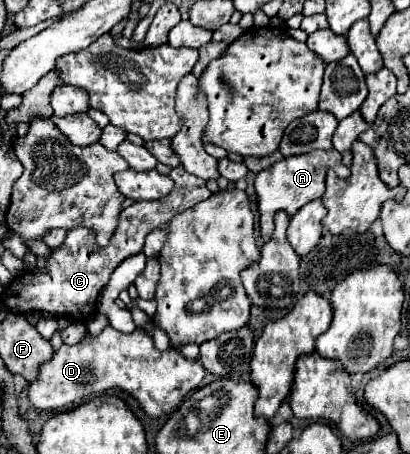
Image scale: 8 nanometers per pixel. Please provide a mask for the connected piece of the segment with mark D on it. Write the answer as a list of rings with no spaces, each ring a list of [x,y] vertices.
[[[104,329],[98,337],[86,335],[80,343],[54,349],[54,357],[38,369],[38,377],[28,387],[30,403],[40,411],[68,411],[88,397],[120,389],[132,395],[148,417],[162,417],[180,407],[188,393],[196,391],[206,371],[200,361],[190,361],[178,349],[158,351],[152,337],[142,329],[126,335],[116,329]]]

